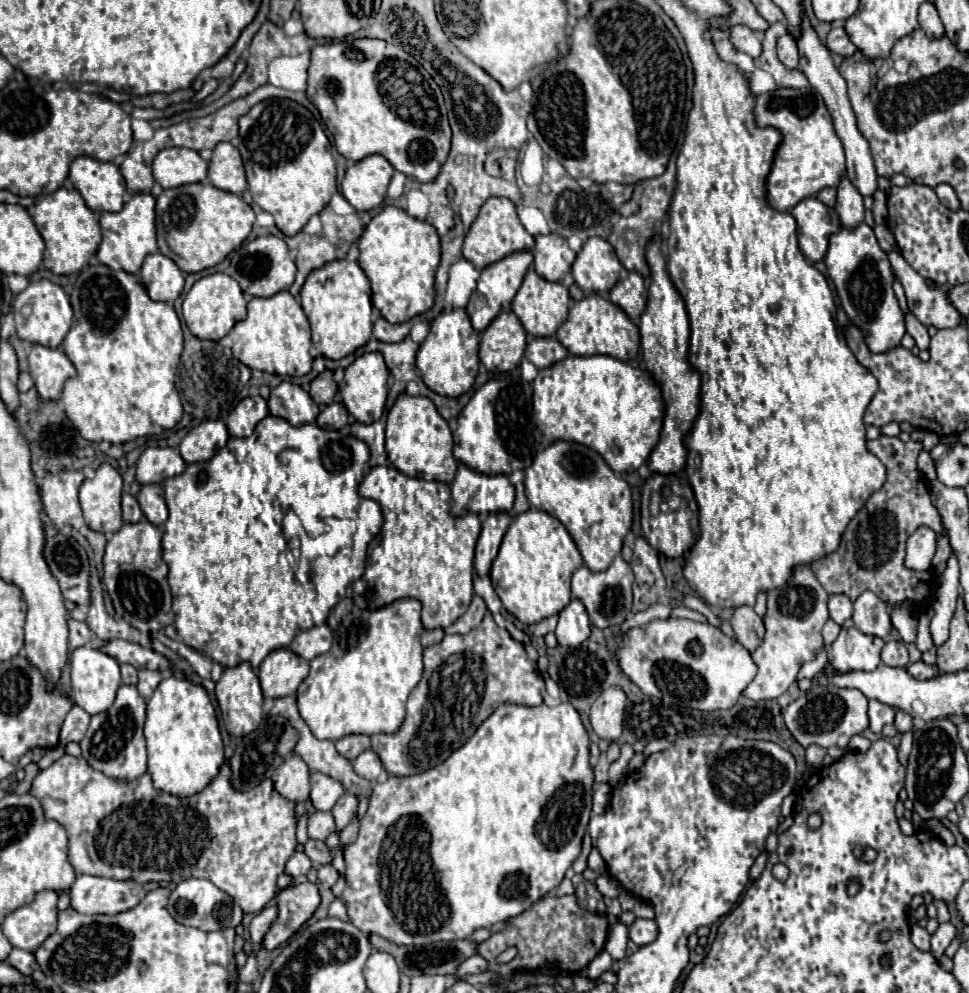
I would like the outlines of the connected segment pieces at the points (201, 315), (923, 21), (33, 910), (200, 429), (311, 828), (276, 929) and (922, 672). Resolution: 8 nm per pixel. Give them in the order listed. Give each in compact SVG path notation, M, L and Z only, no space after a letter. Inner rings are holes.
M214 272L208 274L204 278L200 278L190 292L184 296L182 303L182 314L186 326L190 328L190 332L196 338L204 338L204 340L220 340L222 336L226 336L232 326L240 320L246 318L246 294L240 290L240 284L222 272Z
M924 2L920 6L918 22L920 22L920 28L924 30L924 34L928 34L928 38L942 38L944 36L944 24L940 22L940 16L938 16L934 4Z
M40 892L22 908L16 908L2 922L2 930L14 948L34 952L56 930L56 892Z
M204 420L182 438L180 454L188 464L204 462L212 458L216 450L222 450L226 442L228 442L226 424L222 420Z
M314 812L308 818L308 836L316 840L326 840L328 834L336 832L336 824L330 812Z
M312 882L282 888L276 896L276 906L278 906L276 922L270 926L268 934L264 936L262 946L272 952L280 944L284 944L292 934L300 930L300 926L306 920L310 920L318 904L320 904L320 892L318 886Z
M924 662L910 664L906 670L908 670L908 674L912 674L912 678L932 678L932 674L934 674L934 668Z

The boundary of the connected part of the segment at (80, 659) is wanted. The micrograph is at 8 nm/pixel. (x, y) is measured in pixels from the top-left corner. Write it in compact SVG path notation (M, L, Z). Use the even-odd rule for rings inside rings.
M82 646L82 648L74 650L70 666L72 666L72 700L80 708L84 708L88 714L100 714L100 712L108 710L116 698L120 684L122 684L117 660L110 658L102 650Z

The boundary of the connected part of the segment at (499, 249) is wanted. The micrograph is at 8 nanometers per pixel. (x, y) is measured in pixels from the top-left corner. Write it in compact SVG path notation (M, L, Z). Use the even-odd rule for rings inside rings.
M492 196L484 202L478 218L472 222L472 226L464 238L462 256L466 260L470 260L476 266L476 270L482 270L488 264L502 260L504 256L508 256L516 250L532 250L532 248L534 248L534 236L530 236L524 230L524 226L520 224L518 214L516 214L516 206L508 198Z

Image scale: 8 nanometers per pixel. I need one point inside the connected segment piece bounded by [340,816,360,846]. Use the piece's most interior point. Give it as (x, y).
(349, 834)

